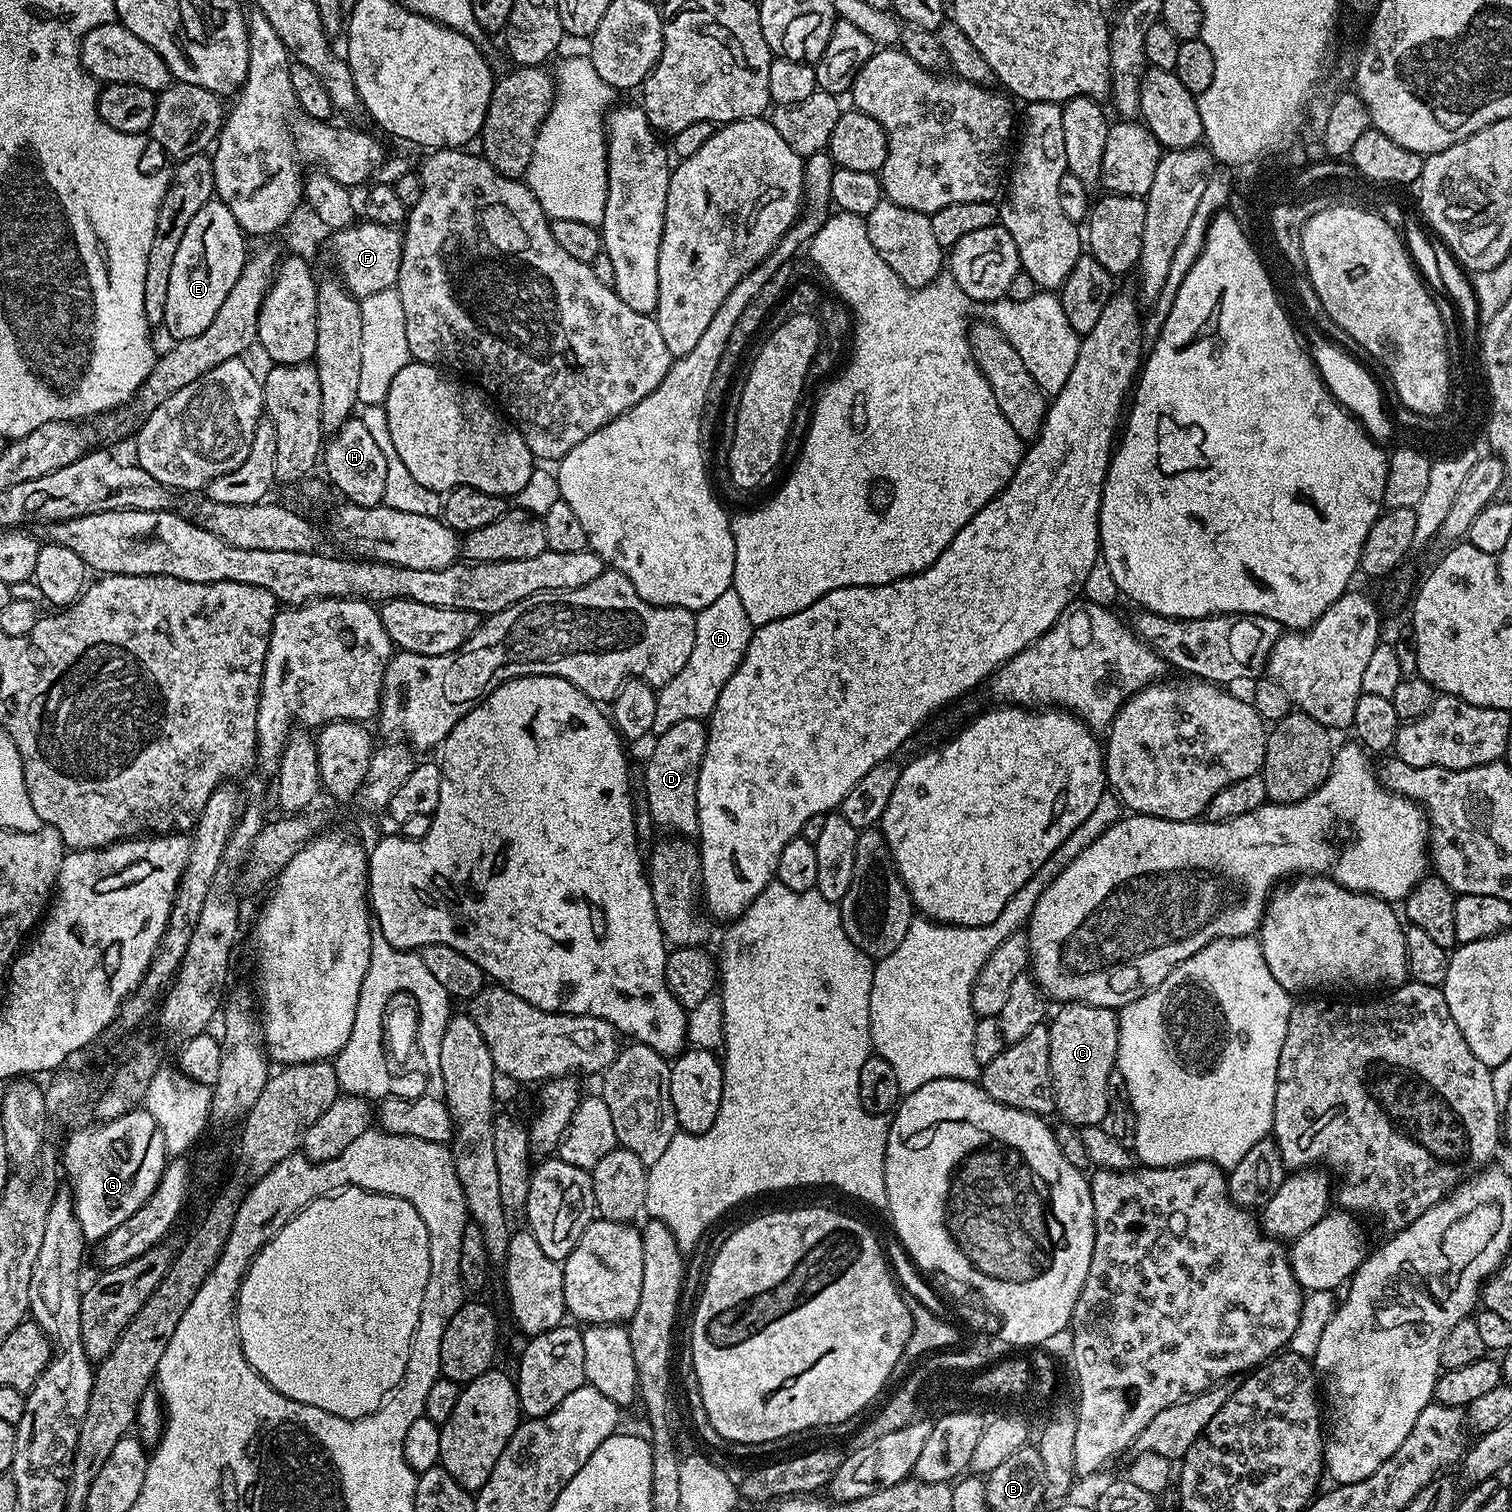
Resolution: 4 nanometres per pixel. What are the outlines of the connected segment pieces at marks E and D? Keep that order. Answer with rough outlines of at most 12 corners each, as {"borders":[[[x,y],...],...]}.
{"borders":[[[221,200],[174,254],[162,325],[173,341],[214,322],[242,274],[246,233]],[[704,720],[655,737],[642,796],[657,829],[696,834]]]}

